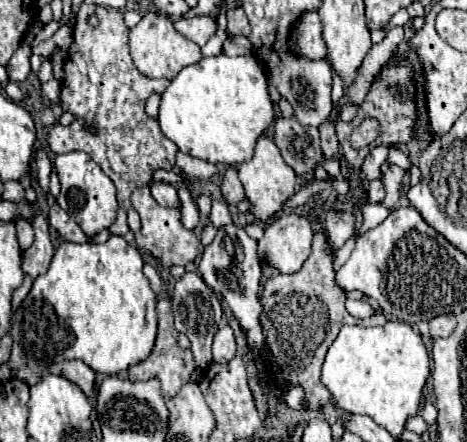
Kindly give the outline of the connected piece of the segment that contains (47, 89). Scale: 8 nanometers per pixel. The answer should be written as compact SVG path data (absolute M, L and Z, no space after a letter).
M53 78L41 84L41 98L45 104L61 104L61 82Z

